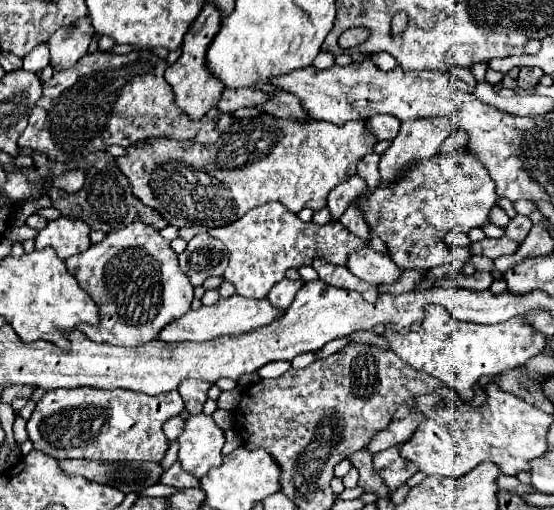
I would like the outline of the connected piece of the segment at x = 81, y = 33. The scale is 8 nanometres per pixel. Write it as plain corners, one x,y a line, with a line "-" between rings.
87,16
73,22
73,28
67,28
67,32
69,34
53,34
49,38
51,66
61,66
61,68
73,66
83,54
87,54
87,48
95,34
91,30
91,18

